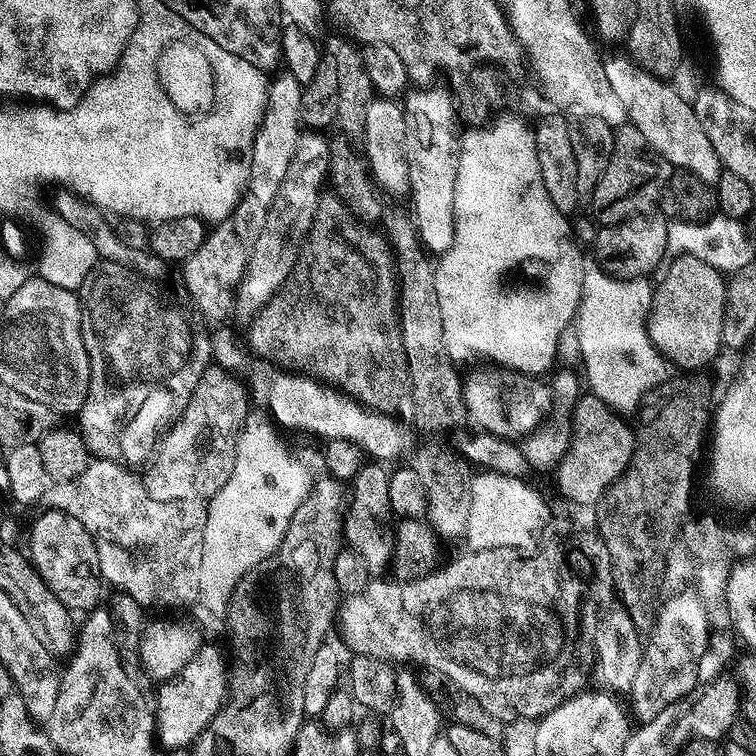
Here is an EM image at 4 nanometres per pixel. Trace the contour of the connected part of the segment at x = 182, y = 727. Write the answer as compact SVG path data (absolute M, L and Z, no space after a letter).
M210 642L199 649L196 656L176 676L161 683L158 699L154 705L156 717L155 739L164 748L184 748L195 745L208 731L208 725L216 717L228 699L230 664Z

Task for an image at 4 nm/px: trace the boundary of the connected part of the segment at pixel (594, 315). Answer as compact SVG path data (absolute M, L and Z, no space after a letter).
M592 266L585 271L580 306L574 317L574 332L580 343L580 356L584 359L586 388L591 395L596 396L606 406L621 414L635 413L643 399L653 388L664 383L670 376L670 365L664 356L654 346L648 333L648 314L652 306L653 285L644 278L621 280L608 275L603 268Z

